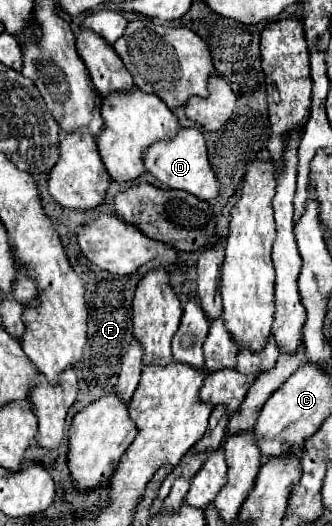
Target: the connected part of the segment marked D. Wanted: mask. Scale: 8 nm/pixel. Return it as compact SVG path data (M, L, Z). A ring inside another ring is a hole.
M181 128L171 142L155 142L145 154L145 168L171 190L185 190L201 200L213 200L219 194L219 180L209 166L205 138L197 128Z

